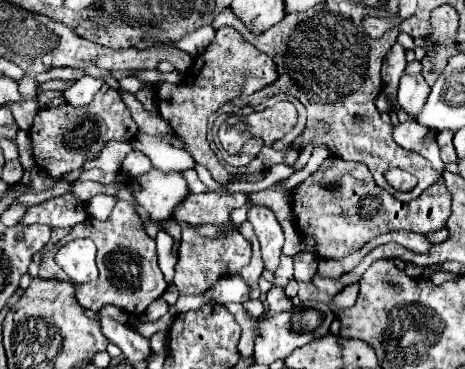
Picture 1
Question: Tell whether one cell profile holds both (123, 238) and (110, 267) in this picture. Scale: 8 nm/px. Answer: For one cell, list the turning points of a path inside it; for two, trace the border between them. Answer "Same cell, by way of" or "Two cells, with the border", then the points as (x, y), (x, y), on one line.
Same cell, by way of (119, 253)

